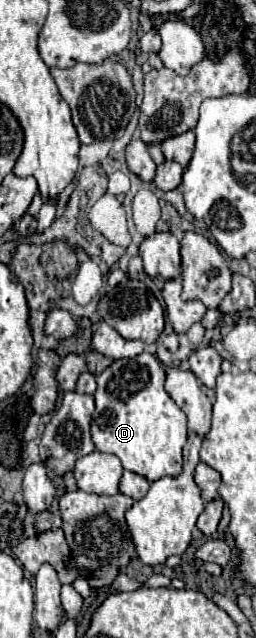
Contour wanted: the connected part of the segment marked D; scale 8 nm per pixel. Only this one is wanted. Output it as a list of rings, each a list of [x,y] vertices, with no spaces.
[[[141,353],[135,359],[113,361],[113,365],[97,377],[97,409],[91,421],[91,435],[97,451],[117,455],[123,469],[151,483],[165,475],[177,477],[181,473],[181,449],[187,441],[187,417],[167,395],[163,383],[163,367],[155,355]]]

